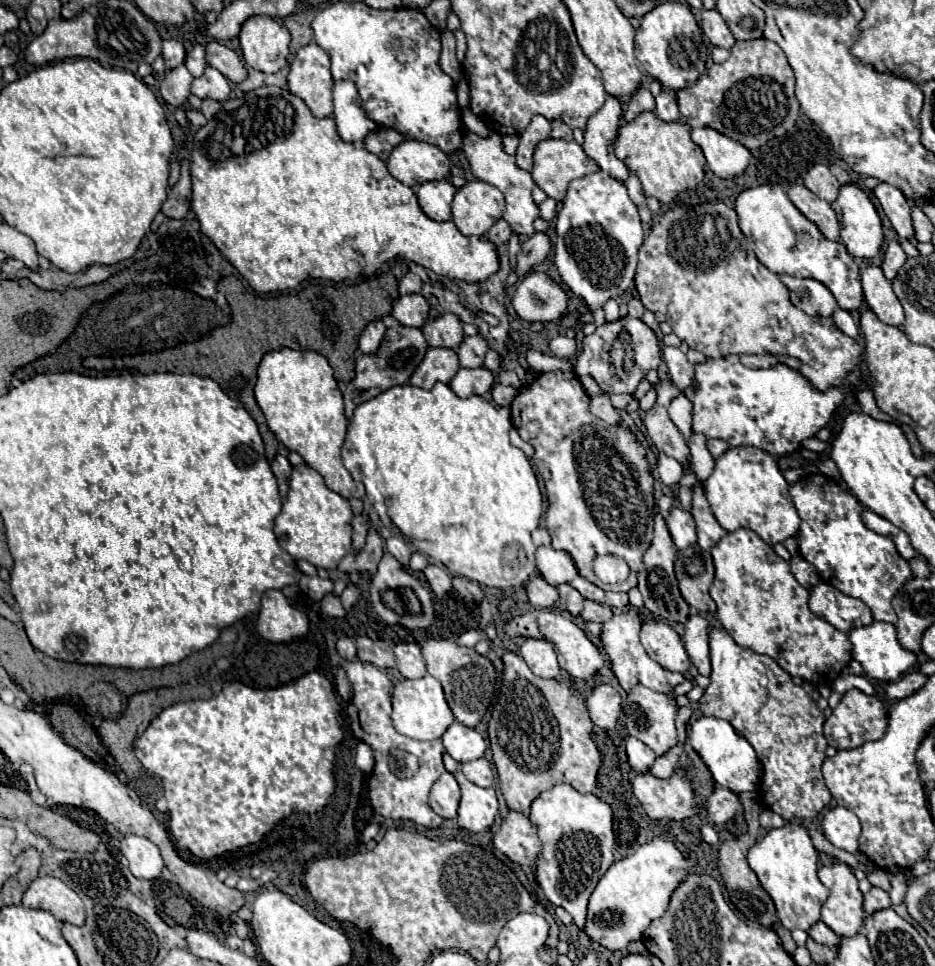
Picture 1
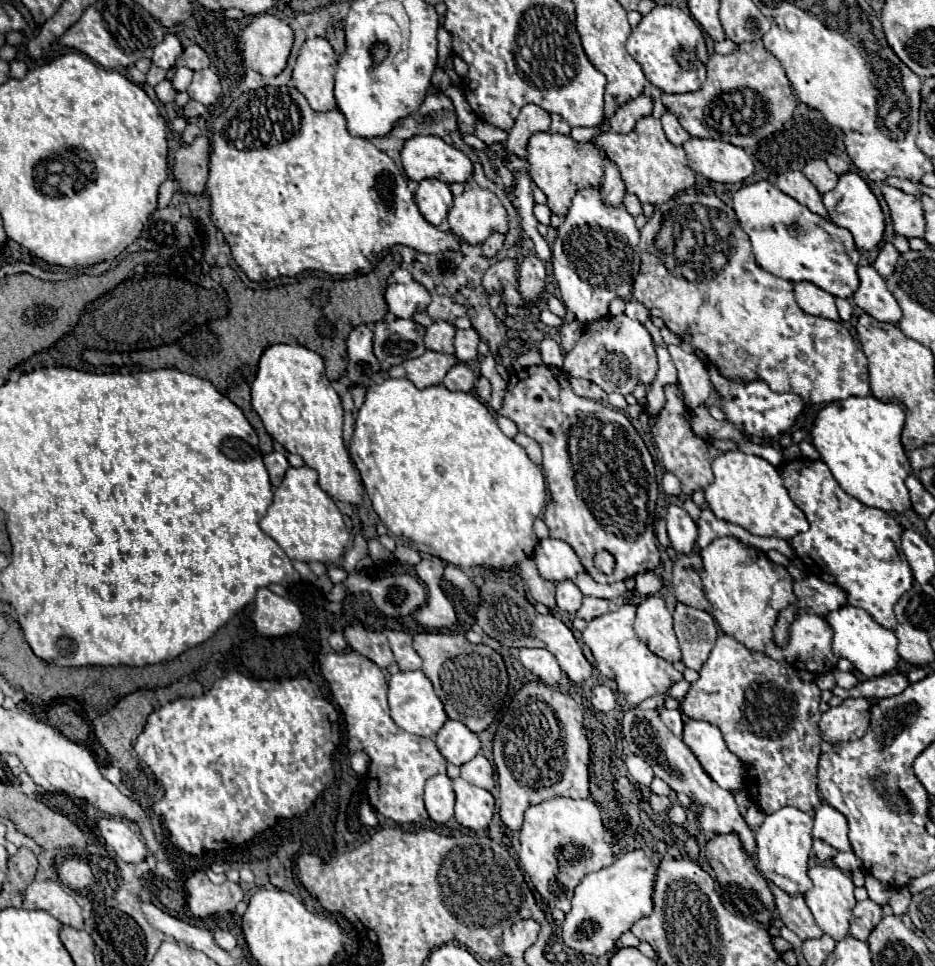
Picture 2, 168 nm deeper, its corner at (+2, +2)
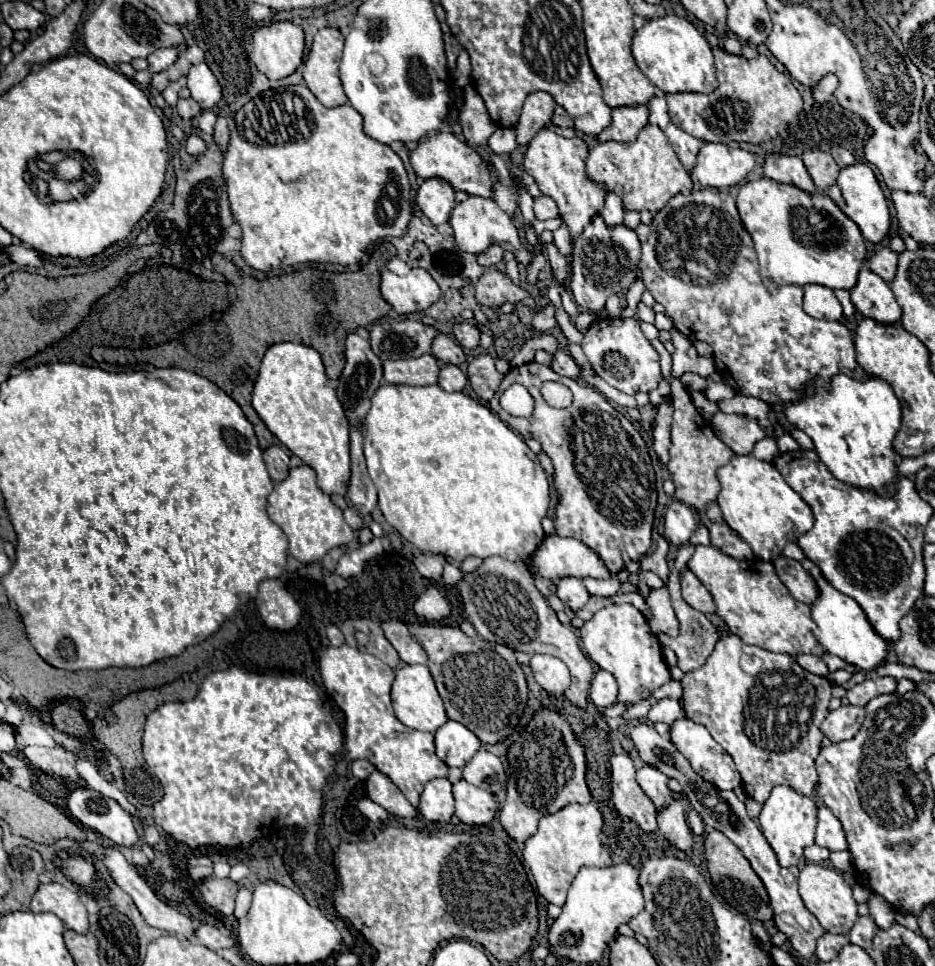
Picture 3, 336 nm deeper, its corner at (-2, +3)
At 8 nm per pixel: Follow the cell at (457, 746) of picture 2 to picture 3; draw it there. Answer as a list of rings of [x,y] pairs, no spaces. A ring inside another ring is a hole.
[[[446,721],[436,731],[436,755],[448,767],[464,767],[480,747],[480,739],[458,721]]]

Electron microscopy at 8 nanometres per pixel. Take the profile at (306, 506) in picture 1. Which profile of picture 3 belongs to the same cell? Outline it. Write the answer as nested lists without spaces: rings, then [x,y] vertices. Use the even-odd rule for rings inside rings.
[[[308,465],[290,469],[288,477],[280,481],[268,497],[268,515],[288,537],[288,551],[300,563],[320,561],[330,549],[348,545],[354,539],[354,531],[346,525],[342,511],[332,503],[330,495],[322,493],[316,485],[316,473]]]

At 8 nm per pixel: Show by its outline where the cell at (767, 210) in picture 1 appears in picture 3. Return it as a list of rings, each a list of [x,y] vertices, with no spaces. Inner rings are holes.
[[[768,177],[746,181],[736,199],[740,219],[754,239],[760,275],[778,285],[824,285],[850,291],[866,257],[864,237],[840,209],[822,193],[804,193],[794,185],[776,183]]]

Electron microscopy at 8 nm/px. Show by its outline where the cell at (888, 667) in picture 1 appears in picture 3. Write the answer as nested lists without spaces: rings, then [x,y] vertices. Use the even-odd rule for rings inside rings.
[[[818,579],[818,589],[820,589],[818,601],[810,609],[812,609],[812,619],[816,623],[814,635],[824,645],[824,649],[862,671],[878,669],[886,661],[888,643],[874,631],[862,607],[852,597],[838,593],[826,579]]]

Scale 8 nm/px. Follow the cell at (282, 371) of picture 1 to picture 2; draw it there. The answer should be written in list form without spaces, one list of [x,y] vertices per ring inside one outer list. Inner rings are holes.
[[[274,344],[266,348],[258,364],[256,380],[252,382],[252,408],[258,412],[266,432],[276,442],[280,442],[288,452],[300,454],[306,466],[318,472],[318,484],[328,496],[352,506],[362,502],[364,488],[360,474],[352,466],[342,442],[340,396],[330,386],[324,374],[324,362],[316,352],[288,344]],[[284,402],[290,402],[300,410],[300,418],[296,422],[286,422],[280,416],[280,406]]]

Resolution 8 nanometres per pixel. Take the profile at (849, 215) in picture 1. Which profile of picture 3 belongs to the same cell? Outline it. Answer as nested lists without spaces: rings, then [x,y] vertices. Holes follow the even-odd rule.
[[[854,163],[850,167],[844,167],[840,171],[838,181],[824,191],[824,195],[828,195],[840,209],[844,215],[848,215],[862,231],[864,239],[870,243],[880,243],[890,229],[890,211],[888,211],[888,203],[886,197],[874,177],[874,171],[868,165],[862,163]]]

